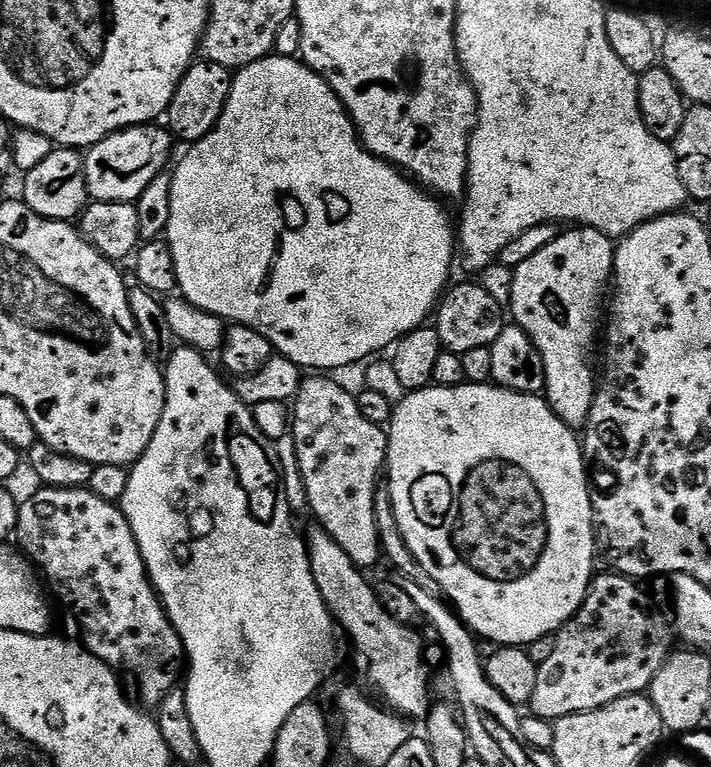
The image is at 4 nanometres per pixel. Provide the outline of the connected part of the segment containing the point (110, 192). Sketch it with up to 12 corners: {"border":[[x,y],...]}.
{"border":[[122,128],[84,156],[93,201],[133,203],[169,167],[174,137]]}

